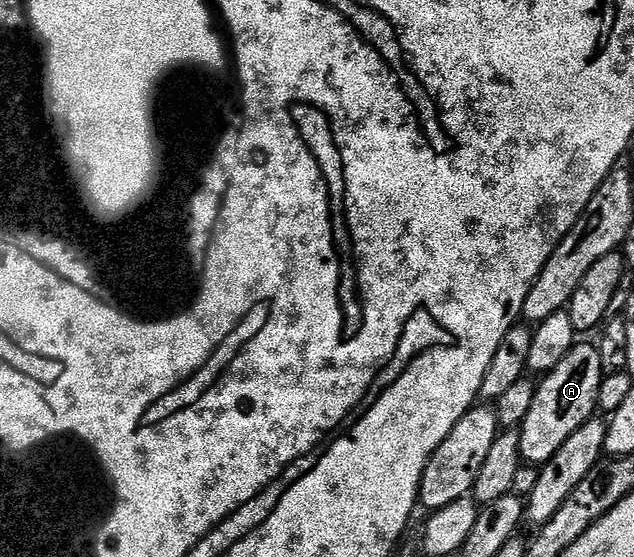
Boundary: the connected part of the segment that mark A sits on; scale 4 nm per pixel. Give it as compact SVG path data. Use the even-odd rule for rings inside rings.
M584 341L558 361L553 371L539 380L534 397L534 405L530 405L530 413L526 413L526 421L520 424L520 458L528 465L543 465L558 453L565 443L566 437L574 433L588 419L597 414L596 398L602 385L605 373L602 369L602 357L599 346L592 347Z

